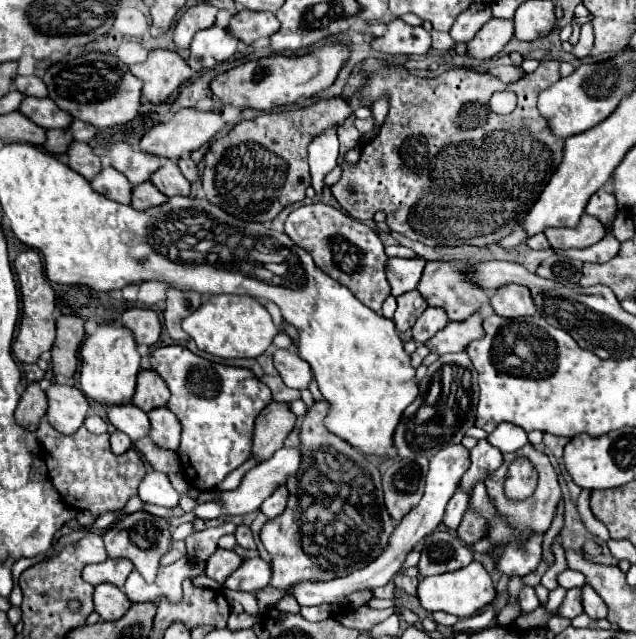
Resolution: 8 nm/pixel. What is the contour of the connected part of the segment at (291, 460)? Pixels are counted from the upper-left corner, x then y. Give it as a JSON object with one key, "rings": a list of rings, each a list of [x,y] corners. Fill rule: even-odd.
{"rings":[[[281,447],[279,451],[275,451],[275,455],[263,463],[259,463],[255,469],[251,469],[241,485],[235,489],[235,491],[223,491],[223,497],[221,497],[221,503],[199,503],[193,513],[201,519],[215,519],[215,517],[221,517],[223,515],[247,515],[247,513],[253,513],[273,491],[275,487],[283,485],[289,475],[297,475],[301,463],[299,463],[299,447]]]}

